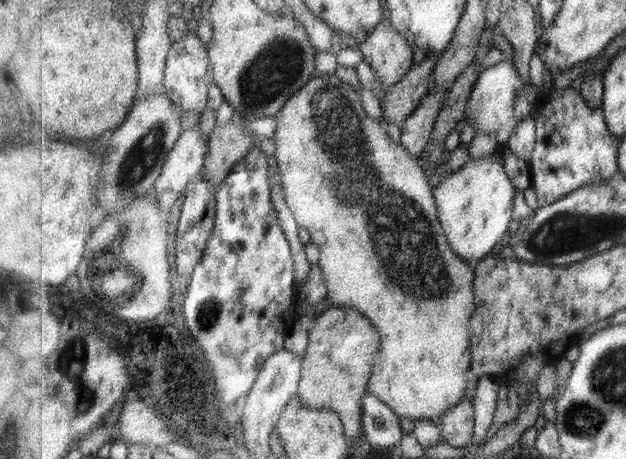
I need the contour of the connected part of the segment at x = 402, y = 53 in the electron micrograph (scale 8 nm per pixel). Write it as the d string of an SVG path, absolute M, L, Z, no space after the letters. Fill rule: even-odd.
M388 18L382 20L373 32L368 35L367 39L360 44L355 42L353 35L344 34L343 42L346 47L356 48L361 51L366 62L371 62L374 70L378 71L378 76L384 86L392 87L397 85L404 77L414 68L414 43L408 42L391 24Z

